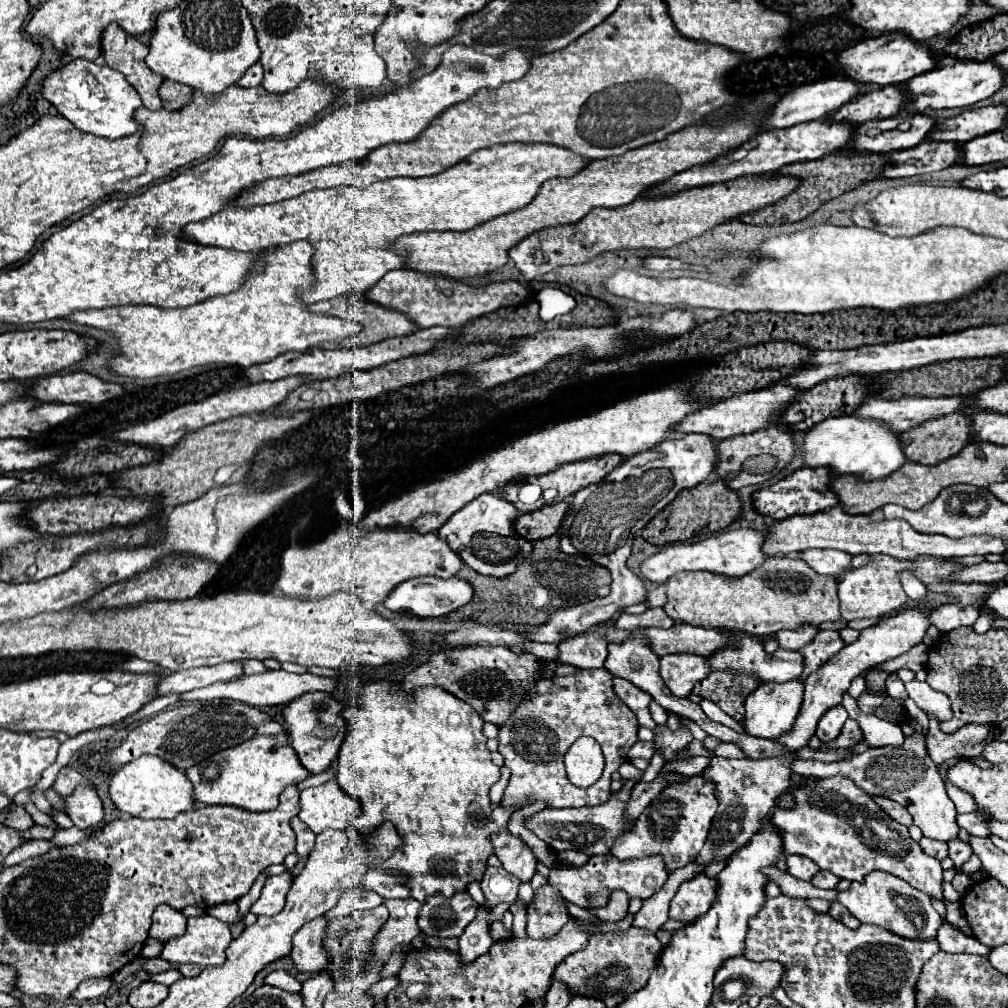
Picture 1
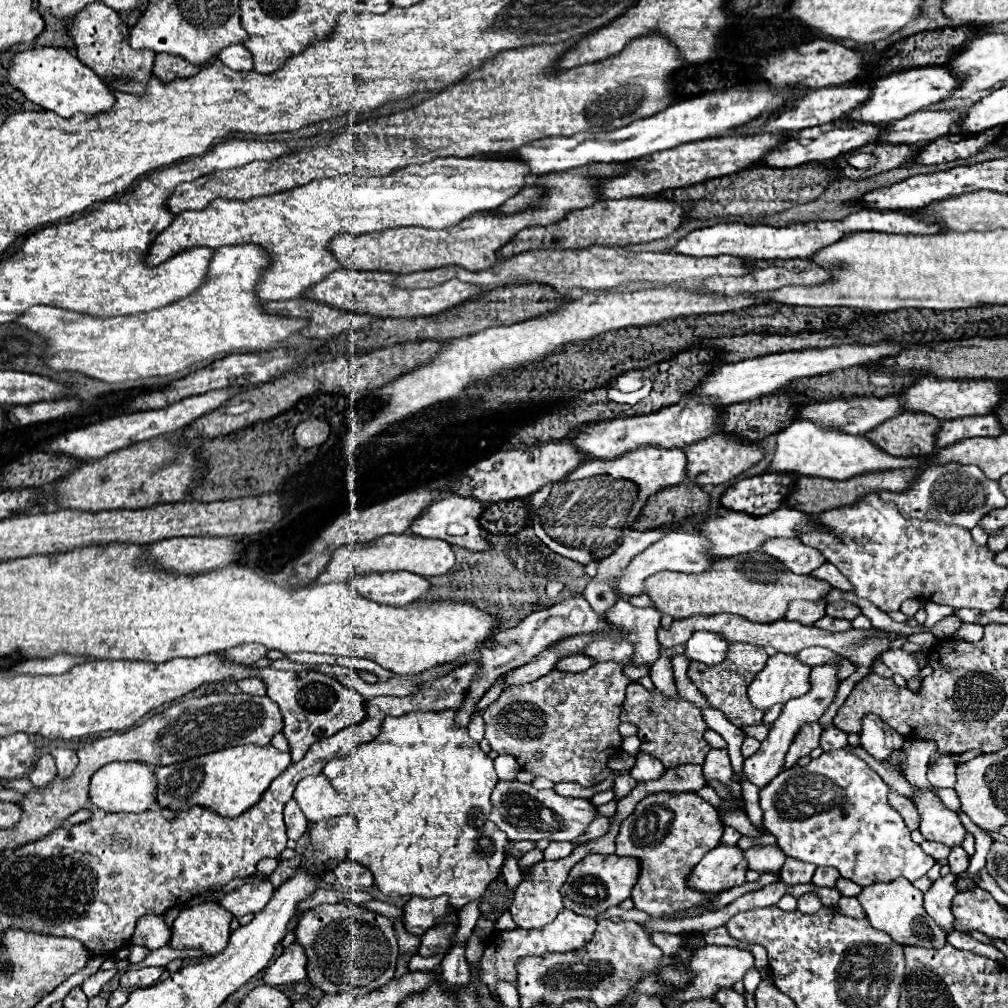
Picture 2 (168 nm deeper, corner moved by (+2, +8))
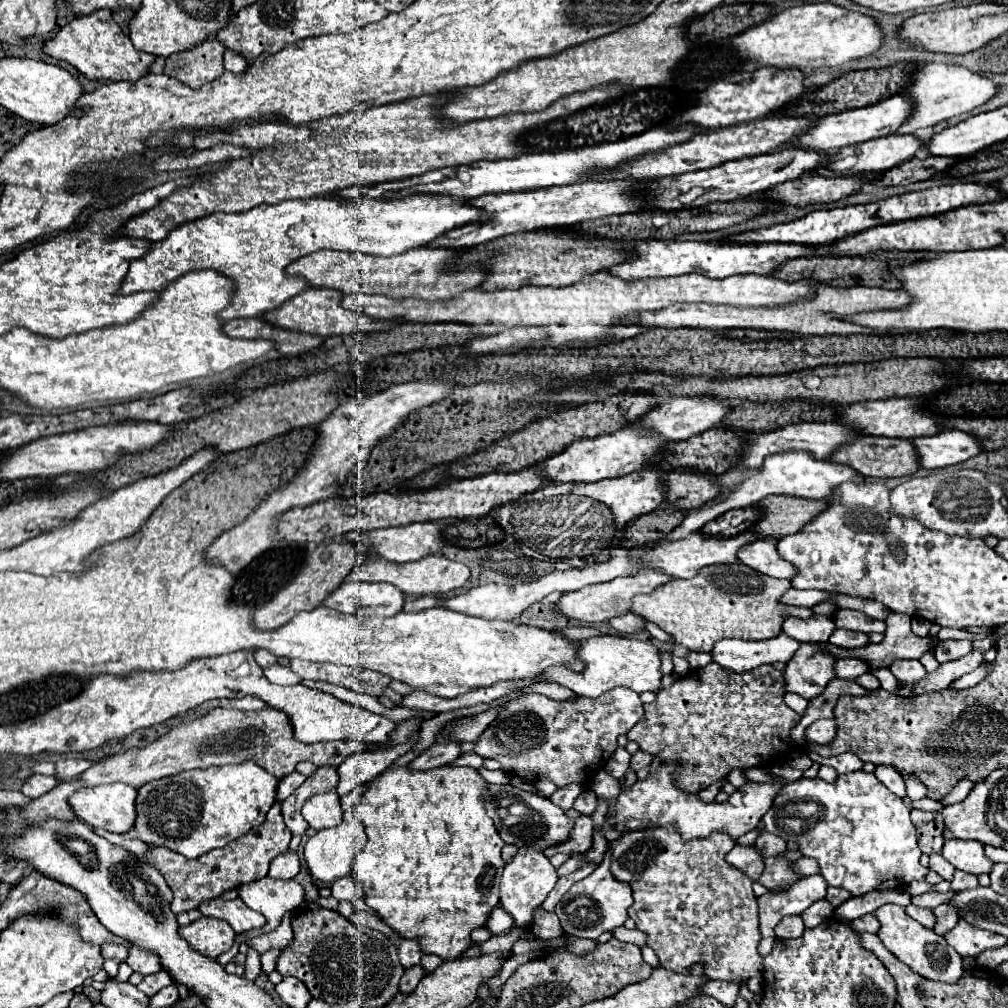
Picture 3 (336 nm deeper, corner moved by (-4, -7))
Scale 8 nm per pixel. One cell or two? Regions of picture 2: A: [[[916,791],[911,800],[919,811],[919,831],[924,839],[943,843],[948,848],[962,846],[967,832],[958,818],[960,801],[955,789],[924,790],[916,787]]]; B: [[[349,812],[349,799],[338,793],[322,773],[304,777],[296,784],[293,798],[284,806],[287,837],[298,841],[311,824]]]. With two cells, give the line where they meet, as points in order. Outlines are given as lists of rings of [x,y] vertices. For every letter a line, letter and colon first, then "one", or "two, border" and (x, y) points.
A: two, border (936, 790), (936, 796), (948, 808), (956, 812)
B: two, border (293, 797), (301, 811), (310, 824)

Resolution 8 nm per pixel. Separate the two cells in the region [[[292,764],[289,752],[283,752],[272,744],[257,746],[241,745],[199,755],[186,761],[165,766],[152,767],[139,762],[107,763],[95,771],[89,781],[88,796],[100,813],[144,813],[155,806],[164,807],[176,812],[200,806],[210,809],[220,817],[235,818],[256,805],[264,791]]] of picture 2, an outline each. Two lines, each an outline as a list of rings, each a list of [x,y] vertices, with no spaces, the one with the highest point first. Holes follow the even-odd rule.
[[[248,744],[157,766],[154,768],[157,779],[156,804],[176,812],[200,806],[220,817],[239,817],[260,801],[272,781],[291,764],[289,752],[279,751],[272,744]]]
[[[107,763],[95,771],[89,781],[88,796],[100,813],[144,813],[157,806],[157,779],[154,768],[146,763]]]

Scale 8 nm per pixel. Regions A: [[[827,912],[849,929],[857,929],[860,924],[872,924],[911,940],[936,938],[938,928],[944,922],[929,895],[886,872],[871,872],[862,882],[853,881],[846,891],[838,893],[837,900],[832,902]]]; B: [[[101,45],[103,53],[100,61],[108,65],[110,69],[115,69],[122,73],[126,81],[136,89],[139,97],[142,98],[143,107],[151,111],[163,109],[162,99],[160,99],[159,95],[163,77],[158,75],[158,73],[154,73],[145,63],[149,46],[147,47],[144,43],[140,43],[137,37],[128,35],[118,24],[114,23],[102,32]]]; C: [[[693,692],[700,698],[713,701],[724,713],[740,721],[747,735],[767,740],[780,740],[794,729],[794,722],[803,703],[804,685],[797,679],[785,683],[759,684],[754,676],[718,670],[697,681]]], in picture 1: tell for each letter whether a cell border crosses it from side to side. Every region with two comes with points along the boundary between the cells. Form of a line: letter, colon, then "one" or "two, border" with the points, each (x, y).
A: two, border (837, 899), (849, 912), (861, 923)
B: one
C: two, border (759, 685), (743, 700), (744, 714), (741, 721)

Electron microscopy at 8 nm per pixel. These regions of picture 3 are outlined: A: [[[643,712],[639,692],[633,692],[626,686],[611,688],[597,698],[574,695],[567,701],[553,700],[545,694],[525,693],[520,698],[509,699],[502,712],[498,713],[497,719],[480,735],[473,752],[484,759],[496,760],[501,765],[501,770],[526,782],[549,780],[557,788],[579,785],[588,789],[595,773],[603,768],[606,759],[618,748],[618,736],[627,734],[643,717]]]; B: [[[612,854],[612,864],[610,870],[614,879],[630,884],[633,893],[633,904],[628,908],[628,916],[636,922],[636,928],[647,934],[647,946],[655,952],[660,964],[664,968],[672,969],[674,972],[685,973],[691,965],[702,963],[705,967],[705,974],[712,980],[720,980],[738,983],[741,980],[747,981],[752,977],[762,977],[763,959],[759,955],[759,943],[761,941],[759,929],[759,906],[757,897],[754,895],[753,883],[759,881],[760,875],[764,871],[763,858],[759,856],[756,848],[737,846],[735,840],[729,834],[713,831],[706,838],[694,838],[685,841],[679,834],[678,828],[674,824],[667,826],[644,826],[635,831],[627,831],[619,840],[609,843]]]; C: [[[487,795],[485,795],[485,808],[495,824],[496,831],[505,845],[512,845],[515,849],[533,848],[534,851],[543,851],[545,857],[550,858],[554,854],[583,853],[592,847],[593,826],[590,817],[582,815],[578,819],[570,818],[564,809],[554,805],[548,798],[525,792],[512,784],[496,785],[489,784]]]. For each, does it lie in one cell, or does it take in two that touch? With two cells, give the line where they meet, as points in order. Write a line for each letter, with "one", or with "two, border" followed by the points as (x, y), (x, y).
A: one
B: two, border (734, 844), (725, 854), (724, 858), (731, 866), (743, 872), (752, 883)
C: two, border (576, 819), (569, 838), (564, 843), (551, 845), (542, 850)

